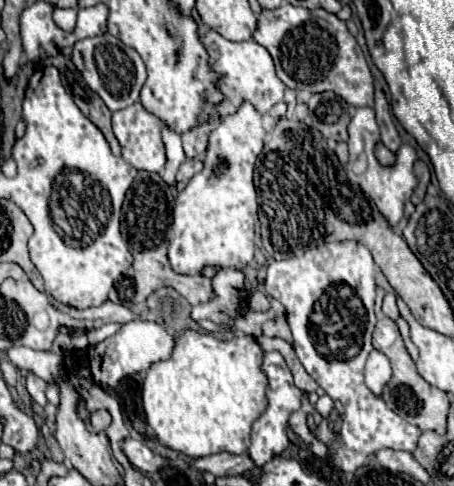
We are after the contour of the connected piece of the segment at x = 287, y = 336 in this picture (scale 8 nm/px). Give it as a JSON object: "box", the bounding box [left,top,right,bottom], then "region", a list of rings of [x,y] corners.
{"box":[262,320,292,342],"region":[[[278,320],[266,322],[266,324],[262,326],[262,330],[264,330],[266,336],[280,336],[280,338],[284,338],[286,342],[292,342],[292,334],[290,334],[290,328],[288,328],[286,320],[282,320],[282,322],[278,322]]]}

